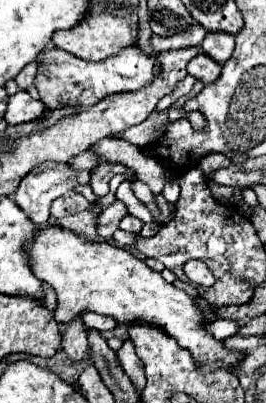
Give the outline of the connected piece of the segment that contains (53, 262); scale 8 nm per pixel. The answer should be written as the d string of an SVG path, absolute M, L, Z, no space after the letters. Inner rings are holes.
M49 223L37 229L37 237L25 241L23 251L27 253L29 265L37 279L49 283L57 293L55 321L73 323L81 311L111 315L119 323L147 321L175 337L177 343L183 349L189 349L207 371L217 367L231 369L241 359L241 353L225 351L221 341L199 329L203 323L203 313L195 305L193 297L165 283L161 273L149 269L141 259L123 247L105 241L95 243L85 239L81 233L75 233L57 223Z

